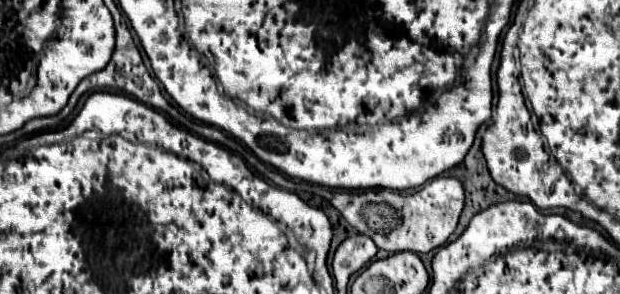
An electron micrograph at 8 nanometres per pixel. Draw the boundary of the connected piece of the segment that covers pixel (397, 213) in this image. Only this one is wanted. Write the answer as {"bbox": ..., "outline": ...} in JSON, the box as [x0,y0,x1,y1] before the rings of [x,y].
{"bbox":[330,177,464,253],"outline":[[[436,177],[414,193],[396,193],[388,189],[374,189],[364,193],[330,193],[330,203],[340,215],[362,235],[368,235],[378,249],[388,253],[414,251],[428,253],[448,241],[458,225],[464,207],[464,189],[458,179]]]}

